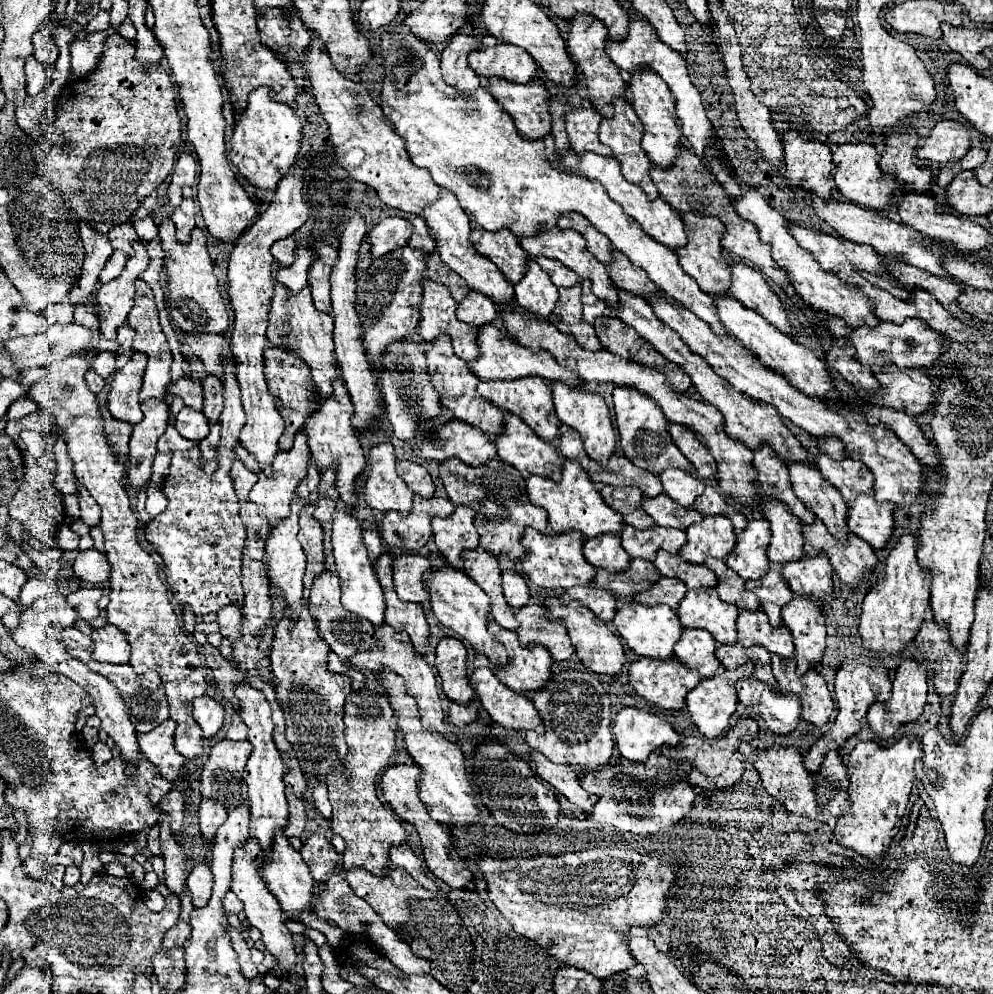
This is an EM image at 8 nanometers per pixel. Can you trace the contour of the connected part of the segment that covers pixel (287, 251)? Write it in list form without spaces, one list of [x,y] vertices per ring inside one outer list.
[[[286,237],[286,239],[276,241],[276,243],[272,245],[270,251],[272,251],[276,263],[288,267],[288,265],[292,265],[292,261],[294,261],[294,249],[296,249],[296,241],[294,241],[294,237],[290,237],[290,239]]]

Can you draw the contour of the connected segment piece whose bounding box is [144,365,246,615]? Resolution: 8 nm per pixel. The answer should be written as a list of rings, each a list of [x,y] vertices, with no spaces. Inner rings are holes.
[[[232,365],[226,367],[224,379],[224,411],[222,411],[222,437],[216,447],[218,467],[210,475],[200,469],[199,448],[174,451],[170,473],[162,483],[162,491],[168,497],[168,507],[152,523],[146,525],[146,539],[164,559],[164,573],[170,591],[182,605],[190,605],[196,615],[216,613],[220,607],[238,605],[244,607],[242,591],[242,555],[246,541],[246,527],[238,513],[238,499],[234,493],[234,481],[230,475],[236,461],[234,447],[240,443],[238,435],[244,427],[244,409],[240,401],[240,387]]]

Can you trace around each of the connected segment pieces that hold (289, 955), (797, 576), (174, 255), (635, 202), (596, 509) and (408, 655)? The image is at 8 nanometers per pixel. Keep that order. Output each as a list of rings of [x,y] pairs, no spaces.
[[[248,839],[248,843],[244,847],[236,849],[236,853],[234,853],[234,865],[232,865],[232,885],[230,885],[230,889],[244,903],[244,913],[248,917],[248,923],[252,927],[260,929],[262,941],[264,941],[266,949],[276,957],[278,965],[284,971],[290,971],[290,969],[294,969],[300,963],[300,955],[296,953],[296,945],[294,945],[292,933],[286,927],[286,919],[284,919],[284,913],[282,913],[276,897],[272,897],[272,893],[268,891],[266,883],[260,877],[260,871],[264,867],[264,863],[262,863],[260,857],[262,857],[262,849],[252,839]]]
[[[822,553],[816,557],[804,555],[800,561],[786,561],[782,565],[782,577],[798,595],[812,597],[816,603],[826,603],[830,599],[832,565]]]
[[[164,219],[158,229],[162,239],[162,249],[166,253],[164,261],[166,261],[166,273],[168,273],[168,309],[174,325],[188,335],[226,333],[230,327],[230,317],[228,317],[228,309],[224,305],[222,293],[218,289],[218,281],[214,277],[204,231],[196,227],[192,231],[192,241],[184,245],[176,241],[176,229],[170,219]]]
[[[546,135],[542,141],[546,145],[546,157],[550,159],[552,165],[556,165],[558,169],[564,169],[564,171],[576,171],[576,173],[588,177],[590,181],[600,183],[606,189],[606,193],[612,197],[612,201],[616,201],[624,209],[626,215],[630,215],[632,219],[636,219],[640,223],[640,227],[644,229],[646,235],[650,235],[652,239],[668,245],[670,249],[686,245],[686,233],[684,233],[680,215],[662,197],[656,197],[654,201],[648,201],[646,193],[638,185],[632,185],[624,179],[622,169],[620,169],[620,161],[616,161],[614,157],[602,157],[602,155],[594,155],[594,153],[580,153],[578,155],[578,153],[572,153],[572,149],[568,149],[566,153],[560,153],[554,145],[552,135]]]
[[[564,459],[560,481],[554,481],[550,477],[530,475],[526,479],[526,491],[528,491],[528,497],[536,501],[538,507],[544,507],[548,511],[548,525],[552,527],[554,533],[576,529],[576,531],[582,531],[586,537],[596,537],[600,533],[620,533],[624,527],[620,513],[616,513],[604,503],[602,495],[594,489],[594,483],[590,481],[590,477],[572,459]]]
[[[380,625],[380,629],[376,629],[376,639],[378,639],[378,643],[376,643],[376,647],[372,651],[358,653],[358,655],[350,657],[348,663],[358,667],[358,669],[366,667],[370,671],[376,671],[376,669],[386,669],[388,667],[394,673],[398,673],[406,681],[406,691],[416,699],[416,703],[420,707],[422,725],[426,729],[432,729],[432,731],[440,733],[444,739],[448,739],[452,743],[458,743],[458,737],[452,733],[452,727],[446,721],[446,715],[442,711],[442,701],[440,701],[440,695],[438,695],[438,689],[436,689],[436,677],[434,677],[430,665],[424,659],[416,657],[416,651],[414,651],[414,647],[410,643],[410,637],[406,633],[402,633],[402,631],[392,629],[390,625]]]

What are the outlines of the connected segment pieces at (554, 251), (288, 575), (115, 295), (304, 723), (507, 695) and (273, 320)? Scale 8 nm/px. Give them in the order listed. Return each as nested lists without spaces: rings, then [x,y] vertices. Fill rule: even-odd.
[[[552,227],[552,229],[542,229],[540,233],[532,235],[532,237],[520,237],[520,247],[530,255],[530,257],[538,257],[538,255],[544,255],[544,257],[550,257],[550,259],[558,259],[560,263],[564,263],[568,269],[572,269],[574,273],[578,273],[582,279],[590,279],[592,281],[592,291],[596,297],[604,299],[610,309],[612,309],[612,315],[614,315],[614,309],[616,309],[616,289],[612,285],[612,281],[608,281],[608,271],[606,267],[596,261],[592,257],[592,253],[588,253],[586,245],[584,245],[584,237],[580,237],[580,233],[572,231],[572,229],[560,229],[560,227]]]
[[[294,493],[294,497],[292,497],[292,513],[290,513],[290,517],[280,521],[280,525],[276,525],[270,531],[270,535],[266,539],[266,555],[264,555],[268,577],[272,579],[272,585],[282,589],[282,595],[284,595],[284,599],[288,603],[292,619],[296,619],[300,615],[300,607],[302,607],[302,575],[304,575],[304,569],[306,569],[306,557],[304,557],[304,549],[298,543],[296,535],[298,535],[298,515],[300,515],[300,511],[304,509],[306,503],[308,501],[304,497]]]
[[[134,243],[132,247],[136,253],[128,259],[120,277],[102,285],[96,293],[100,331],[108,339],[114,339],[116,329],[126,321],[128,311],[132,309],[134,283],[140,277],[140,273],[148,267],[148,253],[144,243]]]
[[[308,607],[302,611],[300,619],[296,619],[296,625],[290,627],[292,621],[288,617],[282,617],[278,625],[274,627],[274,643],[270,651],[270,669],[274,673],[274,685],[276,685],[276,699],[280,709],[284,711],[286,717],[286,739],[290,741],[292,749],[296,751],[296,757],[300,761],[300,767],[306,775],[318,777],[318,775],[328,775],[332,771],[332,765],[340,763],[346,755],[346,741],[344,741],[344,723],[342,723],[342,713],[344,713],[344,701],[348,693],[352,691],[352,679],[348,675],[340,673],[330,673],[328,671],[328,653],[330,647],[328,643],[318,635],[316,621],[310,617]]]
[[[474,669],[468,681],[482,707],[498,725],[508,729],[534,729],[536,733],[546,731],[532,701],[524,693],[512,693],[490,669]]]
[[[274,279],[274,297],[268,313],[266,337],[272,345],[284,345],[292,349],[306,365],[310,365],[314,385],[322,397],[328,397],[332,393],[332,381],[336,377],[338,363],[332,341],[332,317],[328,317],[328,313],[320,313],[314,307],[308,285],[300,293],[288,293],[288,289],[284,289],[284,285],[276,285]]]

